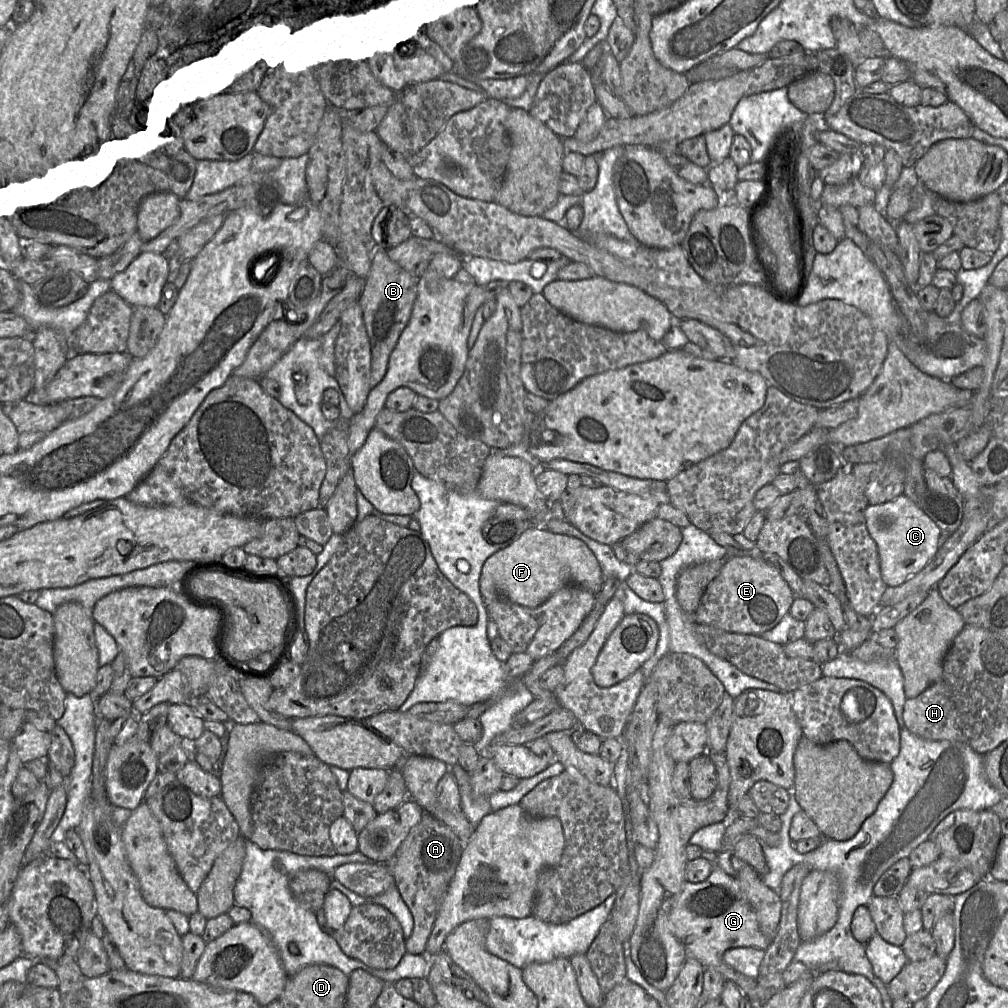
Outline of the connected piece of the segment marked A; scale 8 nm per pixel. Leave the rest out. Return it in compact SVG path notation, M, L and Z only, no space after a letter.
M424 813L387 863L400 895L413 916L413 930L405 945L408 953L425 954L440 905L455 875L464 848L465 844L449 826L431 814Z

